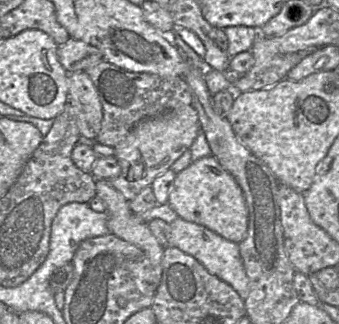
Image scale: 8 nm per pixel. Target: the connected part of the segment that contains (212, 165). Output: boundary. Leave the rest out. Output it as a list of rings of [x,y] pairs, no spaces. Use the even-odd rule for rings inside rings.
[[[213,155],[192,161],[176,174],[167,204],[178,217],[204,226],[226,240],[239,244],[247,236],[248,211],[242,190]]]

